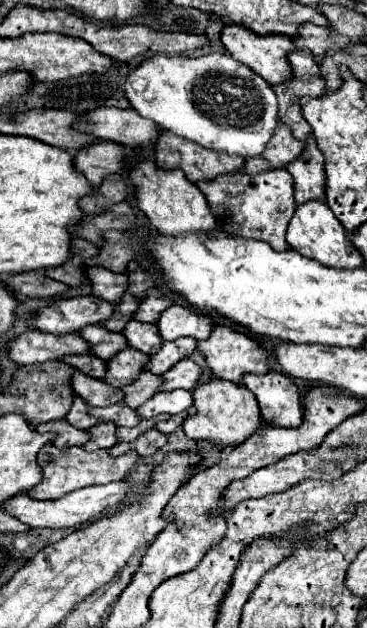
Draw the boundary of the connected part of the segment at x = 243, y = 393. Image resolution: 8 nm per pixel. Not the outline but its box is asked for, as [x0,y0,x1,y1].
[182,378,260,448]

